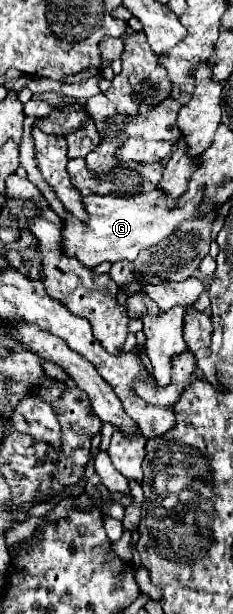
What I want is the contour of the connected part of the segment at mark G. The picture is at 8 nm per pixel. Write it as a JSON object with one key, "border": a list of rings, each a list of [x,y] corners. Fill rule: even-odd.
{"border":[[[150,191],[146,195],[132,195],[132,197],[114,197],[114,195],[98,195],[92,193],[82,197],[82,205],[88,213],[86,221],[76,219],[72,213],[66,215],[64,229],[62,229],[62,251],[68,257],[76,257],[84,267],[92,269],[102,261],[134,261],[138,253],[146,247],[156,245],[164,237],[172,235],[180,221],[192,219],[196,215],[196,195],[192,205],[178,203],[178,199],[164,197],[164,193]]]}

